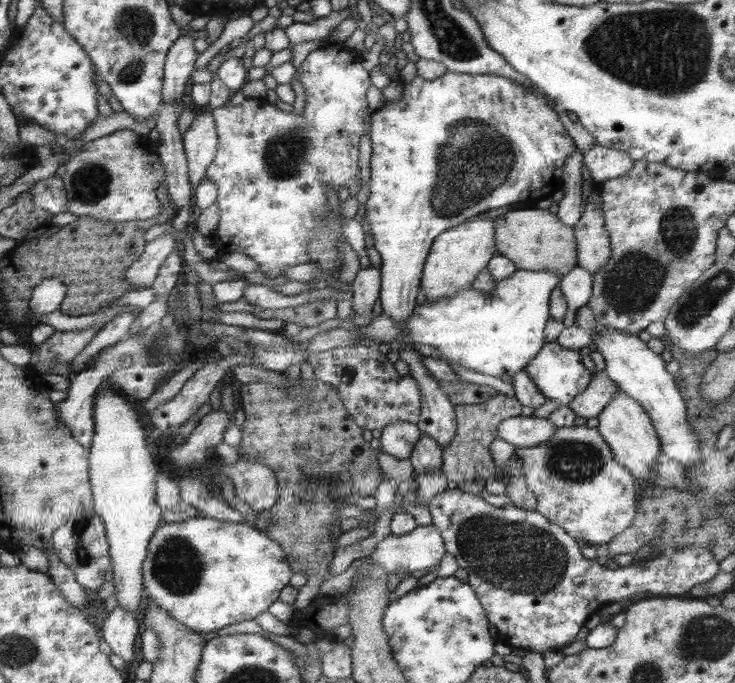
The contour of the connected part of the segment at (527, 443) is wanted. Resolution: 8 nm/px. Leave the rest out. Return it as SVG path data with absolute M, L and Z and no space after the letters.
M515 416L505 418L498 425L498 439L517 448L530 448L547 443L557 429L548 418Z

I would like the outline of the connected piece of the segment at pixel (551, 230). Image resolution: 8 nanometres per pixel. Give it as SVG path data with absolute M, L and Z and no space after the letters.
M524 209L503 212L495 219L496 222L496 251L511 259L520 270L554 271L561 278L577 264L578 242L575 228L568 227L554 216L549 210Z

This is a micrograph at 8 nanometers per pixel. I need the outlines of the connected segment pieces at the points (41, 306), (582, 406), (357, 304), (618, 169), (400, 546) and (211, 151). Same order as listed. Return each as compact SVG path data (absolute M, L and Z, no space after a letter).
M47 277L46 280L36 286L31 299L31 312L42 316L50 312L61 310L62 302L66 298L66 286L63 282Z
M597 373L591 385L570 404L575 416L580 418L597 418L615 397L615 392L620 391L616 383L606 377L606 374Z
M373 265L361 268L352 282L352 311L370 314L381 292L381 270Z
M595 142L595 145L583 156L584 164L592 173L595 186L610 178L624 176L632 167L635 160L624 151L604 148Z
M429 524L402 536L389 534L377 544L370 558L386 570L402 569L412 573L430 566L436 568L446 553L440 531Z
M198 112L190 128L183 134L183 145L188 162L188 174L192 189L202 182L206 168L214 161L219 150L219 135L214 114Z

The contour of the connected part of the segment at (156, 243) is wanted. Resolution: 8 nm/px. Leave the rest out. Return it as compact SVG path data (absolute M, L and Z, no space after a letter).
M162 234L147 244L147 249L126 271L124 279L132 288L150 289L154 279L160 274L159 268L165 264L168 255L179 244L174 234Z

